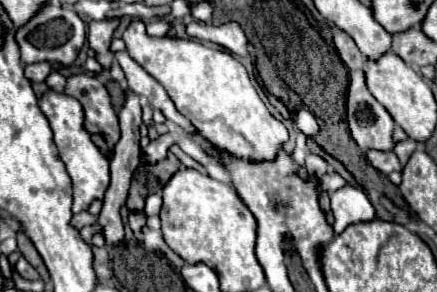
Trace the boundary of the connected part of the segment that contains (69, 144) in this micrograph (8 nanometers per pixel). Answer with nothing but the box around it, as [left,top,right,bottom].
[39,90,109,214]

